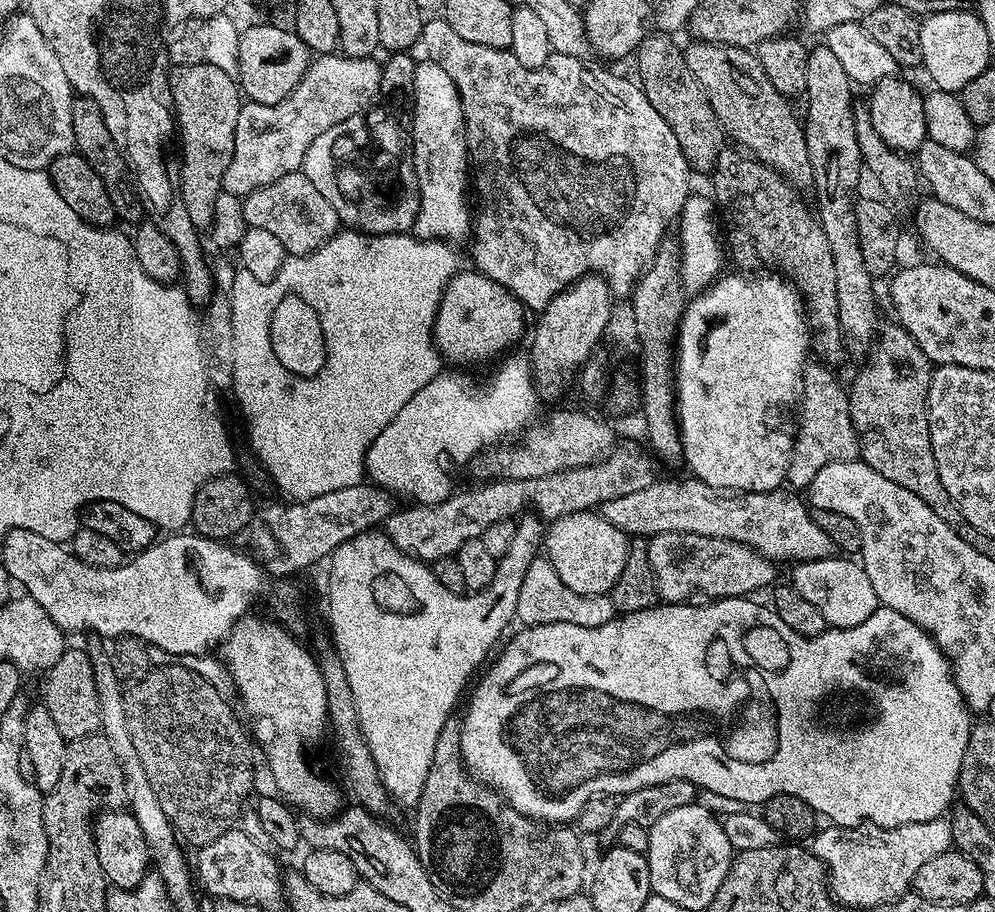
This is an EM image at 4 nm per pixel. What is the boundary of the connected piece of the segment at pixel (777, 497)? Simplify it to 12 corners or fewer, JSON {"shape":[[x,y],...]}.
{"shape":[[653,479],[600,505],[629,538],[689,532],[773,562],[837,555],[795,491]]}

